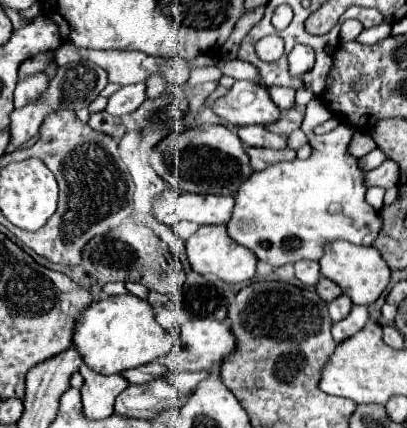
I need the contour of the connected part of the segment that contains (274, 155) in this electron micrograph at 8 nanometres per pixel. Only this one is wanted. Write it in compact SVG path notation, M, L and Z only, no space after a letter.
M247 147L245 153L249 155L249 163L253 167L253 171L261 171L271 163L277 161L291 161L295 159L295 151L293 149L259 149L259 147Z

